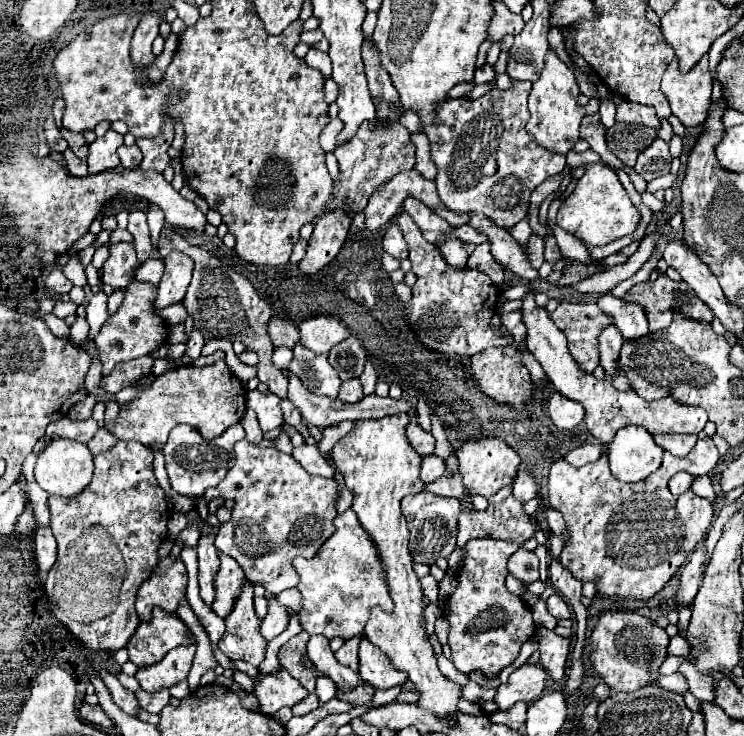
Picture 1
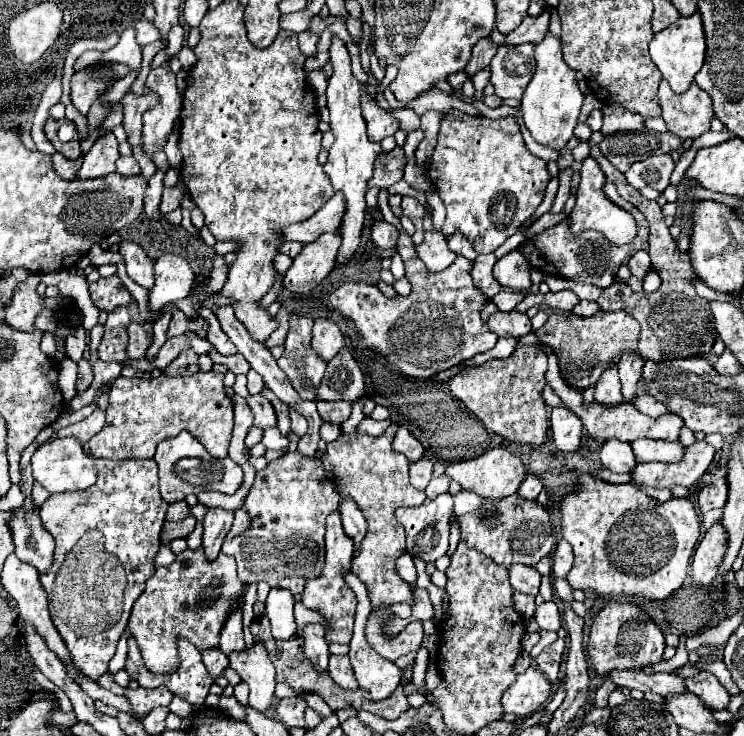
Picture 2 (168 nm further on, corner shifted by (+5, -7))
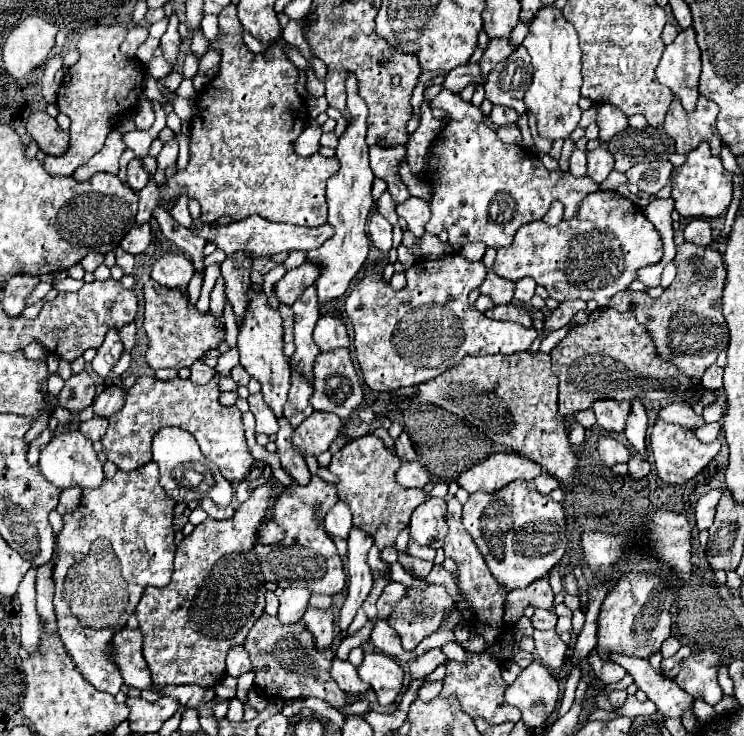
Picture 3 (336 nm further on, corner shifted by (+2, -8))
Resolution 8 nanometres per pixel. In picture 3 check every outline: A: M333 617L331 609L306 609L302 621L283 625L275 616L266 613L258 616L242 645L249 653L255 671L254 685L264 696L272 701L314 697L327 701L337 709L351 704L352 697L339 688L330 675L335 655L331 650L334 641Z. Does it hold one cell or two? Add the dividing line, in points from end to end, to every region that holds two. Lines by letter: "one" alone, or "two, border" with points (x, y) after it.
A: two, border (301, 622), (312, 636), (314, 644), (320, 650), (330, 649)

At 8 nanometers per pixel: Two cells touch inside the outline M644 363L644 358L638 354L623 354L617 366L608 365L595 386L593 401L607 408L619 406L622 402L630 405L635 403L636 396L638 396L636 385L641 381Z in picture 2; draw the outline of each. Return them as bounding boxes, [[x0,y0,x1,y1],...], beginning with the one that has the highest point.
[[617,354,644,405],[594,365,623,407]]

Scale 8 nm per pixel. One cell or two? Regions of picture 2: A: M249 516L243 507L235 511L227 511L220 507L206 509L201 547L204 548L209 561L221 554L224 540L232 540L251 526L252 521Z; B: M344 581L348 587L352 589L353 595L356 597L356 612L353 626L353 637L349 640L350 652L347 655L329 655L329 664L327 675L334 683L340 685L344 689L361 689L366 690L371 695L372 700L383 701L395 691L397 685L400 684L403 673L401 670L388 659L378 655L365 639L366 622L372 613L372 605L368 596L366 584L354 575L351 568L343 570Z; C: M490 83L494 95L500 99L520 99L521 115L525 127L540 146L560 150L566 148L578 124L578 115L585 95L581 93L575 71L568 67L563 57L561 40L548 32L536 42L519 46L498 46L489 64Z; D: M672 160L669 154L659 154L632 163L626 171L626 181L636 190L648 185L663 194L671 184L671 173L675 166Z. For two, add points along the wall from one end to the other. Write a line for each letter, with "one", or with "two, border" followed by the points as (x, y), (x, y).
A: two, border (234, 511), (232, 523), (224, 537), (225, 539)
B: two, border (348, 654), (350, 666), (359, 686)
C: two, border (533, 44), (532, 53), (535, 59), (535, 71), (523, 89), (520, 96), (521, 99)
D: one

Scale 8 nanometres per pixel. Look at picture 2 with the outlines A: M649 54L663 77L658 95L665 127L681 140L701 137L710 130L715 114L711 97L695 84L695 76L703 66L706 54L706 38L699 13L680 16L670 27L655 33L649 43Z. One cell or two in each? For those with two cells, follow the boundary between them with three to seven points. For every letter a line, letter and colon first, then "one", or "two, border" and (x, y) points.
A: two, border (663, 77), (677, 94), (682, 93), (694, 83)

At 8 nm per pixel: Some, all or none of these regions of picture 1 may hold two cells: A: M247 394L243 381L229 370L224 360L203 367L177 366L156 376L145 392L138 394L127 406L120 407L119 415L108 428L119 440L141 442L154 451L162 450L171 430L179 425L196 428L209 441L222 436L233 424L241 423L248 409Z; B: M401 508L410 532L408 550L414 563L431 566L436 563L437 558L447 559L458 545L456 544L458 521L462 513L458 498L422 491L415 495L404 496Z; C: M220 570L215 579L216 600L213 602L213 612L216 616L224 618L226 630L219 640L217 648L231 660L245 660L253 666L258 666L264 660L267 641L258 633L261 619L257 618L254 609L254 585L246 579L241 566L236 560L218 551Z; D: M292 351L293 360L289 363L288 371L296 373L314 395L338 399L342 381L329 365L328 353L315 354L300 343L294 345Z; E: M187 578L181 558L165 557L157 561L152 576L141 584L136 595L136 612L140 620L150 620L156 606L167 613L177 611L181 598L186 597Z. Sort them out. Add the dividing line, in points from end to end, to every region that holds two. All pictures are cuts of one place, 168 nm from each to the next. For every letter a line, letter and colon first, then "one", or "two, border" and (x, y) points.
A: one
B: one
C: two, border (245, 578), (241, 582), (240, 591), (224, 619)
D: one
E: one

